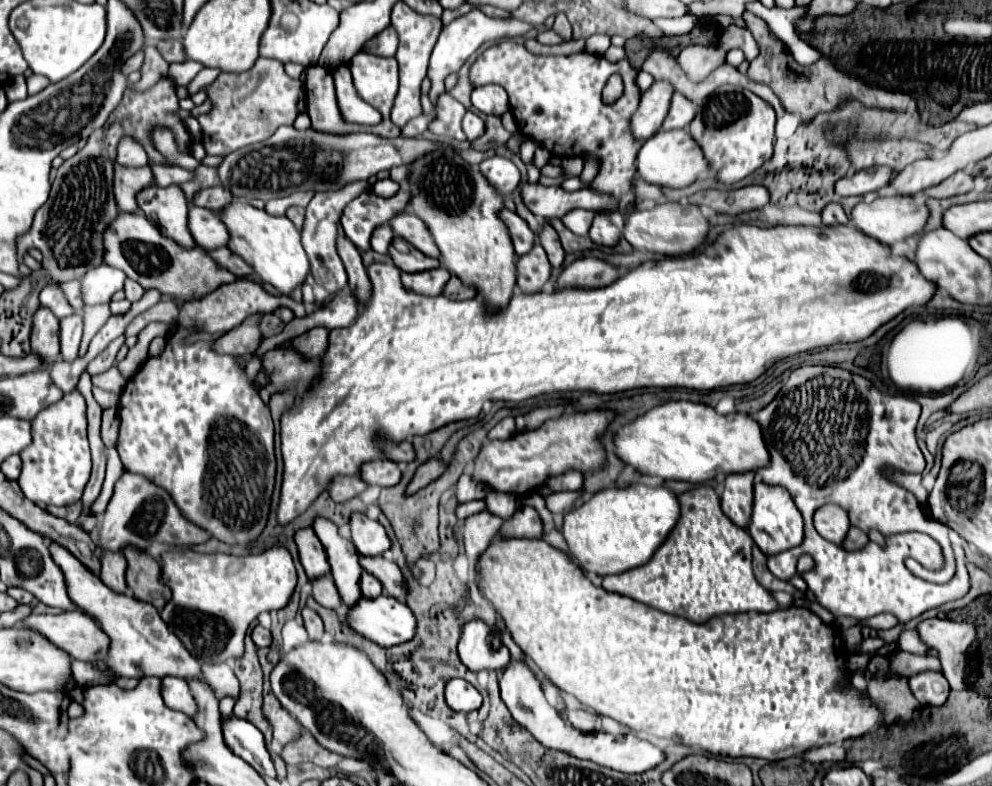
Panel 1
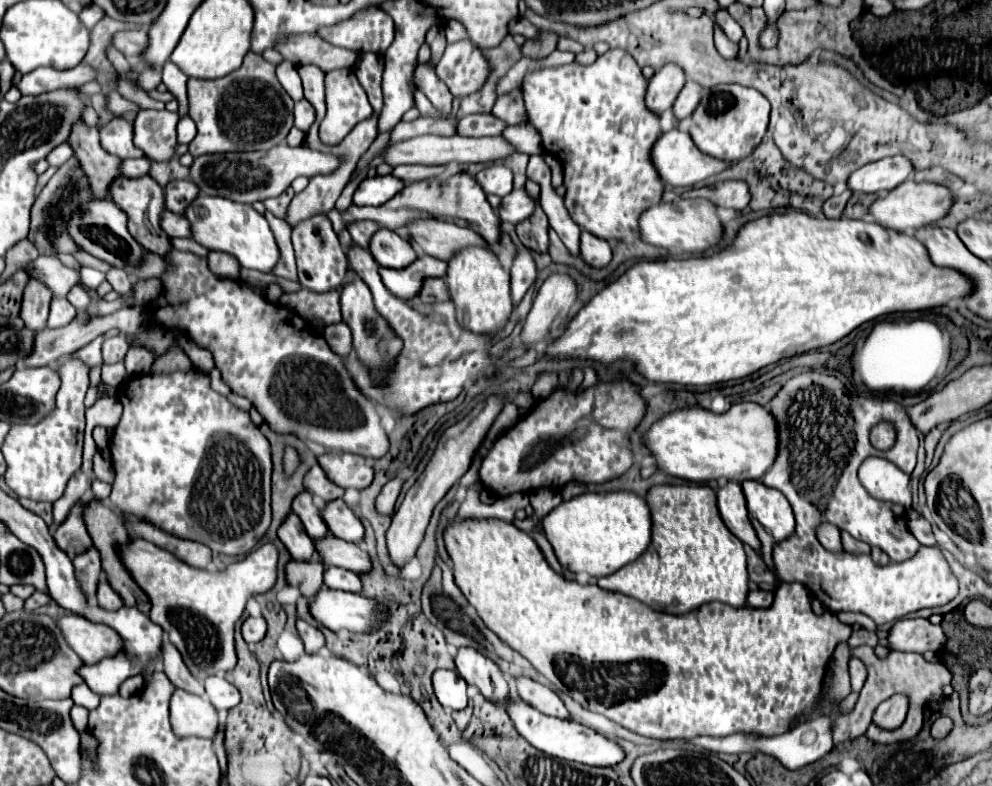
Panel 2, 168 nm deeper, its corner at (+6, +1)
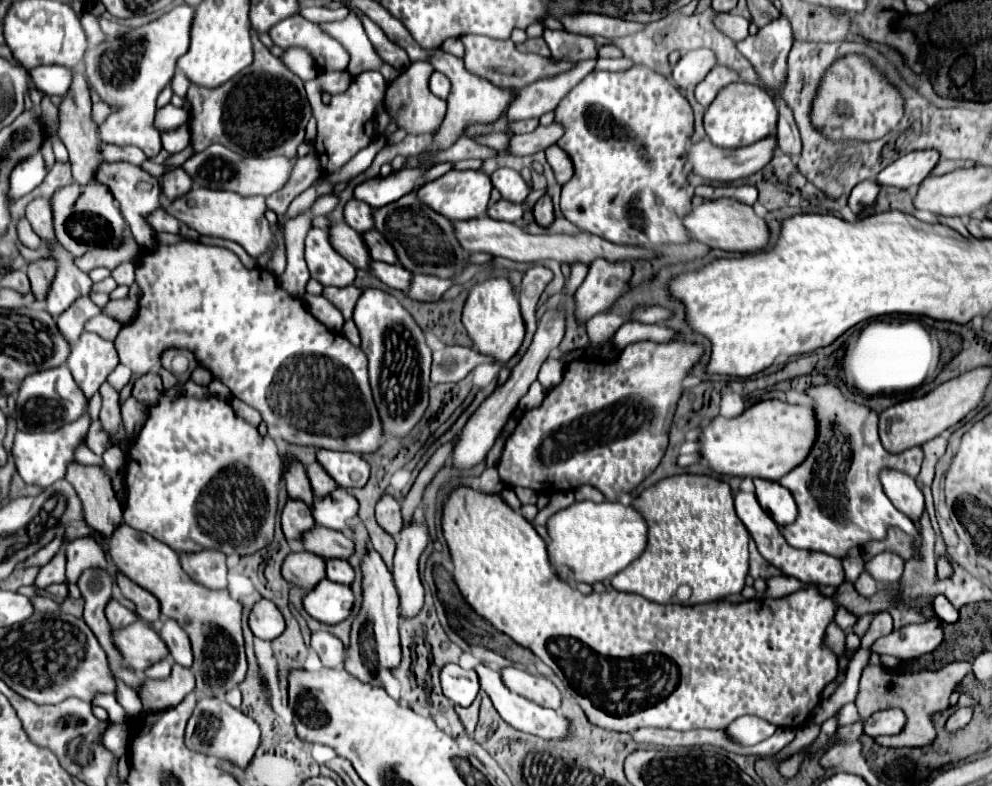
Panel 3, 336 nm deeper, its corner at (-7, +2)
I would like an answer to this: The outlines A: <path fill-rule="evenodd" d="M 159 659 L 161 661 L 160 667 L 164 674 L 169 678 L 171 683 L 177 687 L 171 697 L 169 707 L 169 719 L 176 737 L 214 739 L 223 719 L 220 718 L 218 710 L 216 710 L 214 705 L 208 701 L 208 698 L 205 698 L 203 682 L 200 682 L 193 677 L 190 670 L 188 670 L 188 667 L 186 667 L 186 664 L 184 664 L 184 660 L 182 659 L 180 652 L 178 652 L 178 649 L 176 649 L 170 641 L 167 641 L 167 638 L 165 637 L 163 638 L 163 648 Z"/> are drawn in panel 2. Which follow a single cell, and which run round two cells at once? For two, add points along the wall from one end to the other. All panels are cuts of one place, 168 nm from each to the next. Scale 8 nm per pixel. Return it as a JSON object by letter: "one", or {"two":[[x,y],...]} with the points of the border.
{"A":{"two":[[177,688],[179,687],[204,696]]}}

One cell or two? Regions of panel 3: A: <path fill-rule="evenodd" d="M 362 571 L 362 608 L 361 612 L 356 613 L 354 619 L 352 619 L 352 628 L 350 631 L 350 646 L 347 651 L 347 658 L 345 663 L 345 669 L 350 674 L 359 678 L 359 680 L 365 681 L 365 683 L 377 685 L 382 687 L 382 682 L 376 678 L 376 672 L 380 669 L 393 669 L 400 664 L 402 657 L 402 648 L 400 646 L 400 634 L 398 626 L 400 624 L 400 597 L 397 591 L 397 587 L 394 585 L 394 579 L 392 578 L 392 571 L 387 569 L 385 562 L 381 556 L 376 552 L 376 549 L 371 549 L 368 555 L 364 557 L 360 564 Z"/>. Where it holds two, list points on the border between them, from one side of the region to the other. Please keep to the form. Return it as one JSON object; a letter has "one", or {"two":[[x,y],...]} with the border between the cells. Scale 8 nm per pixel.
{"A":"one"}

